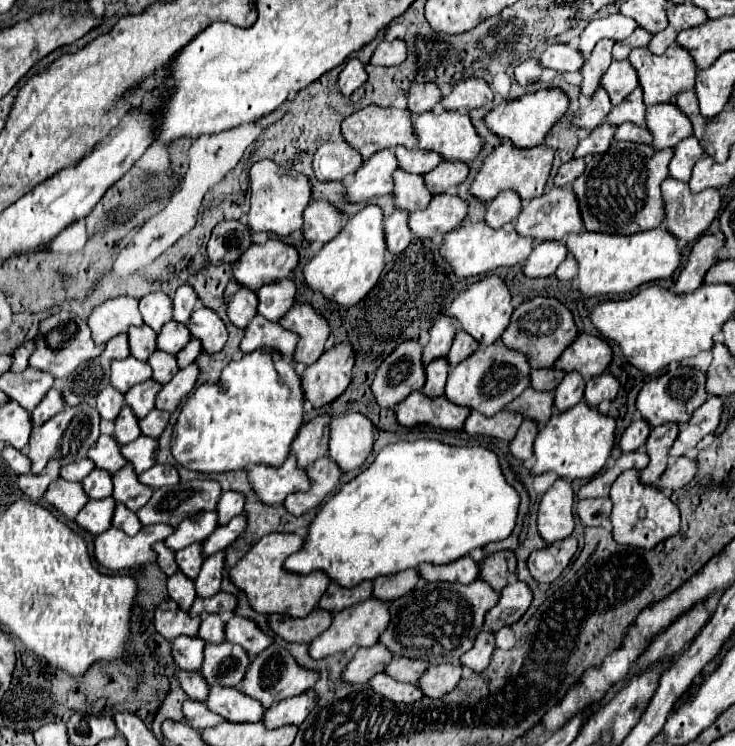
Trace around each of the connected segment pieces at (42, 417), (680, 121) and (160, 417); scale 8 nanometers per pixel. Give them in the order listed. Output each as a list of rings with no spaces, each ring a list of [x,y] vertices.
[[[51,388],[47,392],[47,396],[39,402],[39,406],[31,412],[31,422],[33,426],[41,426],[43,422],[47,422],[51,416],[55,416],[57,412],[61,412],[65,406],[65,402],[61,400],[61,392],[57,392],[55,388]]]
[[[673,102],[661,104],[661,106],[649,106],[647,114],[647,130],[653,136],[653,150],[663,150],[663,148],[675,148],[677,142],[687,138],[693,128],[689,128],[689,120],[673,108]]]
[[[151,410],[145,418],[139,420],[139,428],[143,436],[149,438],[159,438],[161,432],[165,430],[165,424],[169,420],[169,412],[161,412],[161,410]]]

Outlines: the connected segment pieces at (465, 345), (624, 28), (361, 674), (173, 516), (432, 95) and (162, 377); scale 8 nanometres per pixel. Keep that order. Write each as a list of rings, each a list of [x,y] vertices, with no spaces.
[[[457,330],[455,338],[453,338],[453,344],[451,344],[451,350],[449,350],[449,354],[447,354],[449,366],[457,366],[457,364],[463,362],[465,358],[469,358],[477,348],[479,348],[479,344],[477,344],[467,332]]]
[[[611,14],[607,18],[595,18],[587,24],[587,28],[579,36],[579,52],[583,56],[589,56],[589,52],[595,48],[595,44],[603,38],[609,38],[613,42],[623,42],[637,24],[621,14]]]
[[[375,644],[373,648],[361,648],[343,668],[341,680],[345,684],[367,684],[369,676],[383,672],[389,660],[391,660],[391,652],[383,644]]]
[[[191,480],[179,482],[173,488],[153,490],[151,500],[137,510],[137,518],[143,526],[169,524],[177,526],[187,516],[197,512],[215,510],[221,496],[221,486],[215,480]]]
[[[433,82],[411,84],[407,96],[407,108],[411,114],[421,114],[433,110],[441,102],[441,90]]]
[[[153,352],[153,356],[149,356],[147,362],[153,368],[151,380],[159,382],[159,384],[167,384],[175,376],[175,372],[179,370],[175,356],[163,356],[161,352]]]

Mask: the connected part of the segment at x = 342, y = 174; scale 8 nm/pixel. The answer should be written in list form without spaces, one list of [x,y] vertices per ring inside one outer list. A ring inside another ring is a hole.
[[[345,140],[327,142],[313,154],[313,172],[319,182],[343,182],[347,176],[351,176],[357,170],[357,164],[361,164],[361,156],[353,152]]]

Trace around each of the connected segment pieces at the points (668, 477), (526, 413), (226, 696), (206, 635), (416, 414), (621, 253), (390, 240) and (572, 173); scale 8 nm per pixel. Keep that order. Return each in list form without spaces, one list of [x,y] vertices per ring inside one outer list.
[[[681,456],[673,462],[671,468],[667,468],[663,472],[663,476],[657,480],[655,486],[659,490],[671,490],[671,492],[679,490],[679,488],[683,488],[685,484],[689,484],[693,480],[695,470],[697,470],[697,464],[693,460],[687,460],[685,456]]]
[[[527,388],[521,396],[517,396],[517,400],[509,402],[505,410],[519,412],[523,414],[523,418],[529,418],[541,426],[549,422],[553,414],[553,392],[533,392],[531,388]]]
[[[221,686],[209,688],[207,708],[225,718],[227,722],[259,722],[265,712],[261,704],[257,704],[257,700],[241,696],[237,688],[221,688]]]
[[[217,614],[203,616],[203,618],[201,618],[199,632],[197,632],[197,638],[205,640],[207,644],[219,644],[219,642],[223,642],[223,638],[225,638],[223,628],[225,628],[225,624],[219,620]]]
[[[413,392],[395,408],[397,422],[405,428],[429,424],[443,430],[461,430],[465,418],[471,414],[469,408],[457,408],[457,404],[449,404],[439,396],[437,400],[429,400],[421,392]]]
[[[653,228],[649,232],[637,232],[633,236],[617,236],[617,234],[599,234],[599,232],[579,232],[567,236],[565,246],[569,256],[573,256],[579,264],[577,272],[577,290],[585,296],[605,296],[605,294],[629,294],[635,288],[655,282],[667,280],[679,266],[681,254],[677,248],[677,240],[665,232],[665,228]]]
[[[395,210],[385,220],[385,244],[387,244],[387,252],[399,254],[399,252],[403,252],[409,246],[411,232],[409,232],[407,220],[409,220],[409,212],[403,212],[403,210]]]
[[[569,160],[569,162],[565,162],[561,168],[559,168],[559,172],[557,172],[557,176],[555,176],[555,186],[567,186],[567,184],[571,184],[577,176],[581,176],[581,172],[585,170],[585,162],[583,160]]]

